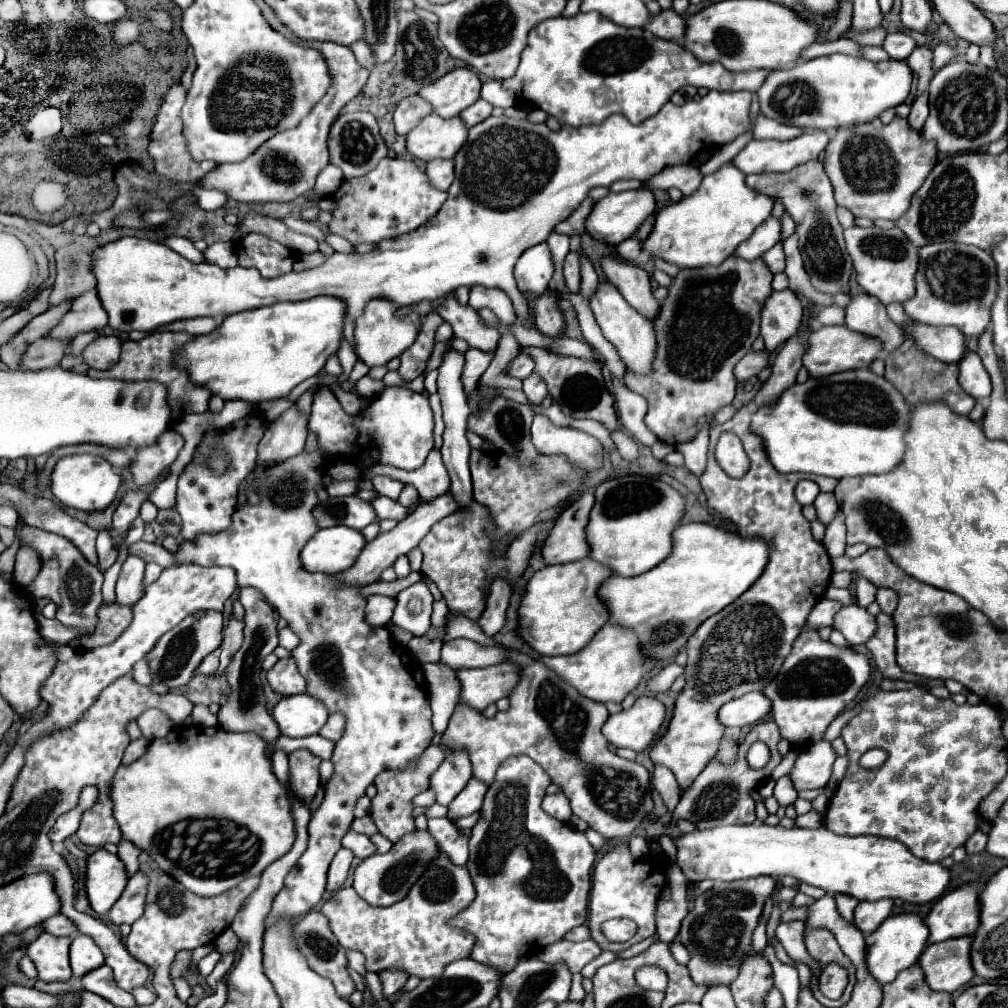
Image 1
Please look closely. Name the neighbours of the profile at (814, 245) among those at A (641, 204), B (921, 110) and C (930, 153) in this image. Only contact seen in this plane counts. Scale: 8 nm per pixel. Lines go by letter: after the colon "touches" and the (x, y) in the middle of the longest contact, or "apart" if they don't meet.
A: apart
B: apart
C: touches (830, 183)

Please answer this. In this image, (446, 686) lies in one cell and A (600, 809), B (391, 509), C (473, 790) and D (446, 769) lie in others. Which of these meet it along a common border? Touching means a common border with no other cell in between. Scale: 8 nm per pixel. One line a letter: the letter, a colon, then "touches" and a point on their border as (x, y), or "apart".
A: touches (448, 720)
B: apart
C: apart
D: apart

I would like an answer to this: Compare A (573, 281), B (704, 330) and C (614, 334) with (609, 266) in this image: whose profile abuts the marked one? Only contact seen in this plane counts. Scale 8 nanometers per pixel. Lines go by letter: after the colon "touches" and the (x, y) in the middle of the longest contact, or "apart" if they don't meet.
A: apart
B: touches (657, 312)
C: touches (628, 302)

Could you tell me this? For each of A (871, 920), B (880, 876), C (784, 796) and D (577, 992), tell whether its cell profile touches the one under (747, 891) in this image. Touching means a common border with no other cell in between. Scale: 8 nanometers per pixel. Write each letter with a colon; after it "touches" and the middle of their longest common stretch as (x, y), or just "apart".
A: apart
B: touches (745, 877)
C: apart
D: apart

